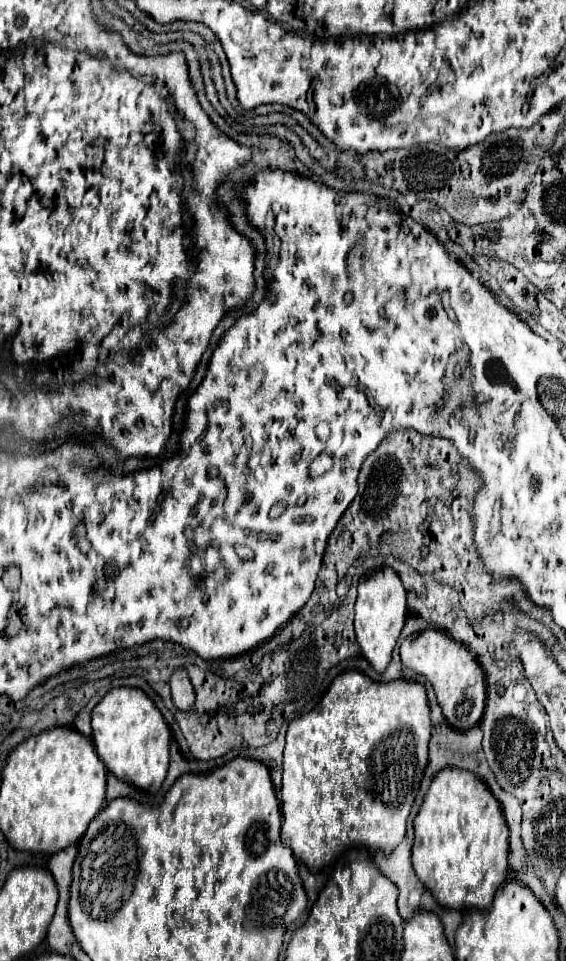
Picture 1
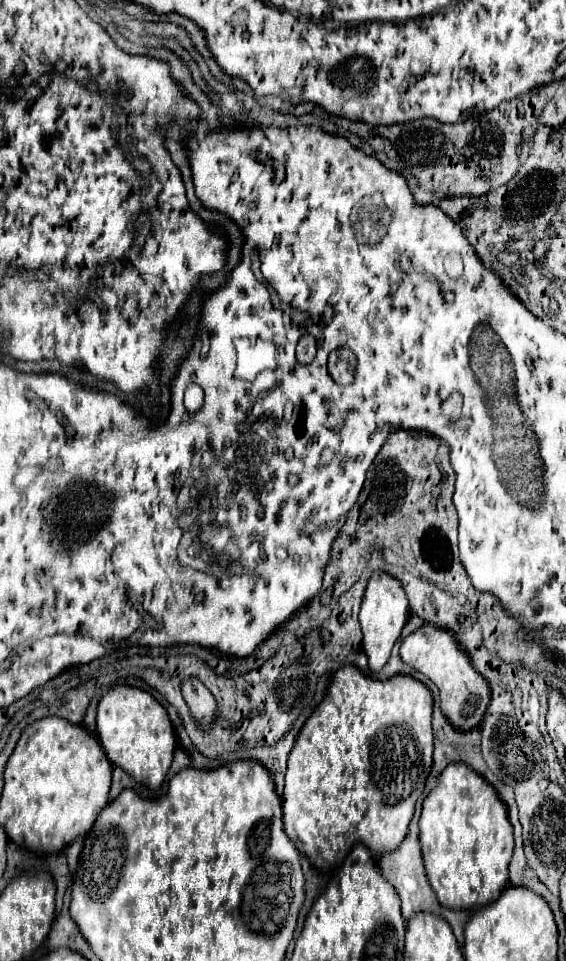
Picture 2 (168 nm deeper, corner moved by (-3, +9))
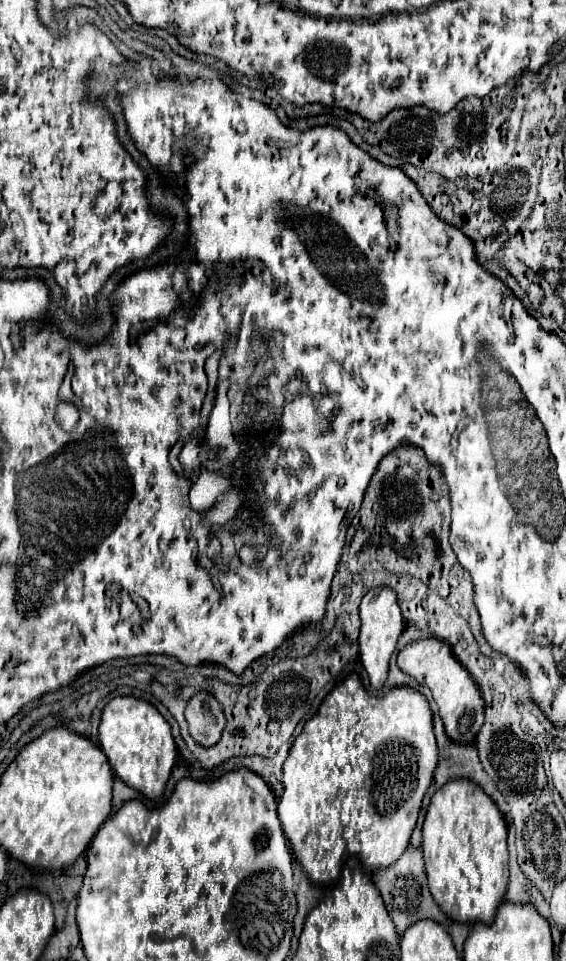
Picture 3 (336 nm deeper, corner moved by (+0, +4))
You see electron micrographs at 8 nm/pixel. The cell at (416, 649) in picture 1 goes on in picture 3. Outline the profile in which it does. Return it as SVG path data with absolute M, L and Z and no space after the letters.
M435 637L413 641L399 651L397 665L403 673L415 677L421 685L427 685L431 689L445 725L445 733L457 743L475 743L475 737L483 725L483 697L469 671L455 659L451 645Z

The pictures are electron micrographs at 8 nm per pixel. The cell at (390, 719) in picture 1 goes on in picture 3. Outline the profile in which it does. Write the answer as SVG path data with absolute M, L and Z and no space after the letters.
M351 673L343 682L337 685L321 703L317 715L311 721L305 723L303 733L293 741L289 757L285 759L285 773L283 773L285 791L283 791L281 799L279 799L279 809L277 809L281 825L283 825L283 833L285 833L287 841L289 841L295 857L299 859L305 873L309 875L309 879L313 883L335 881L339 877L339 873L341 873L341 859L343 859L345 853L357 855L367 871L393 865L393 861L397 861L397 857L401 857L401 853L409 845L409 837L411 837L411 831L413 831L413 827L417 823L417 815L421 811L423 795L425 795L427 787L433 781L435 767L437 767L437 745L435 745L435 735L433 735L433 715L431 715L427 699L419 691L415 691L411 687L393 687L383 697L373 697L373 695L369 695L365 691L365 687L361 685L361 681L359 681L359 677L355 673Z

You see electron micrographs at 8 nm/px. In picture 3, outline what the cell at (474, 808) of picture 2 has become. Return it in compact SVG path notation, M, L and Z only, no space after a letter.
M467 779L447 781L427 807L423 859L435 903L453 921L489 923L507 889L507 823L495 801Z

